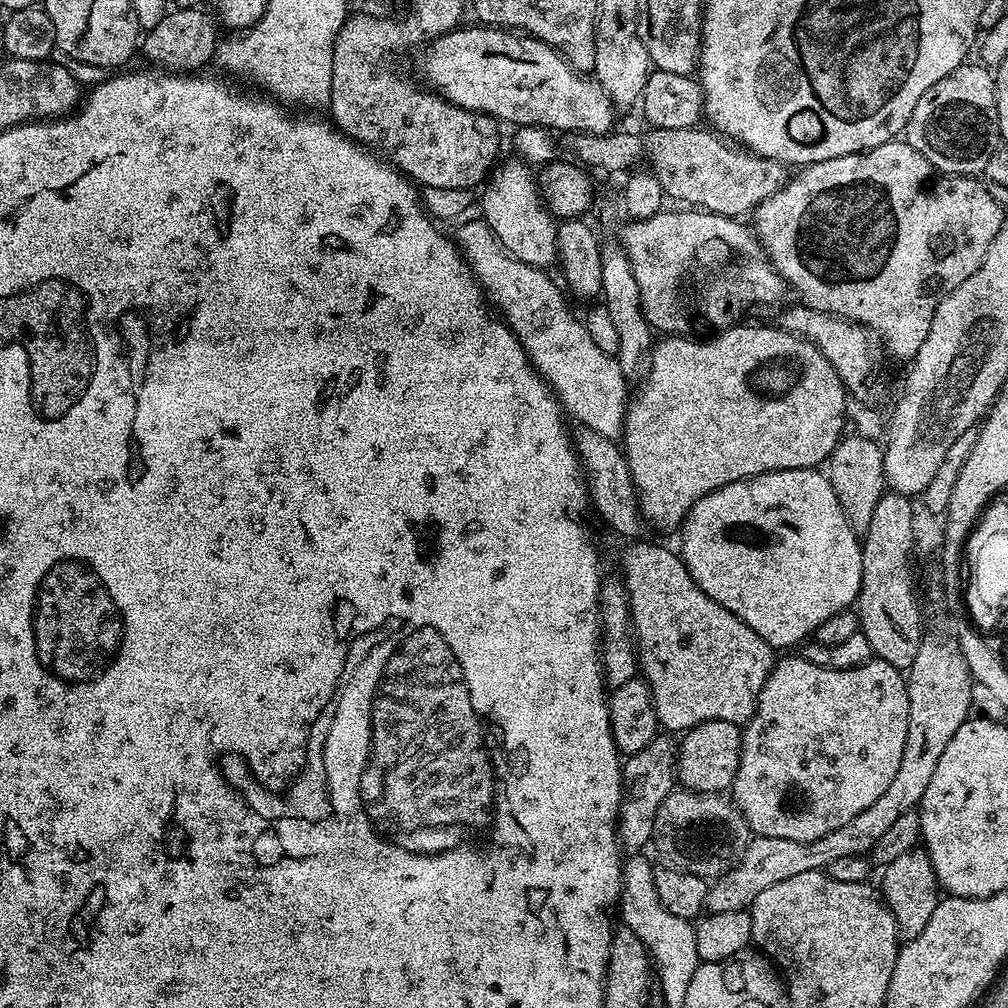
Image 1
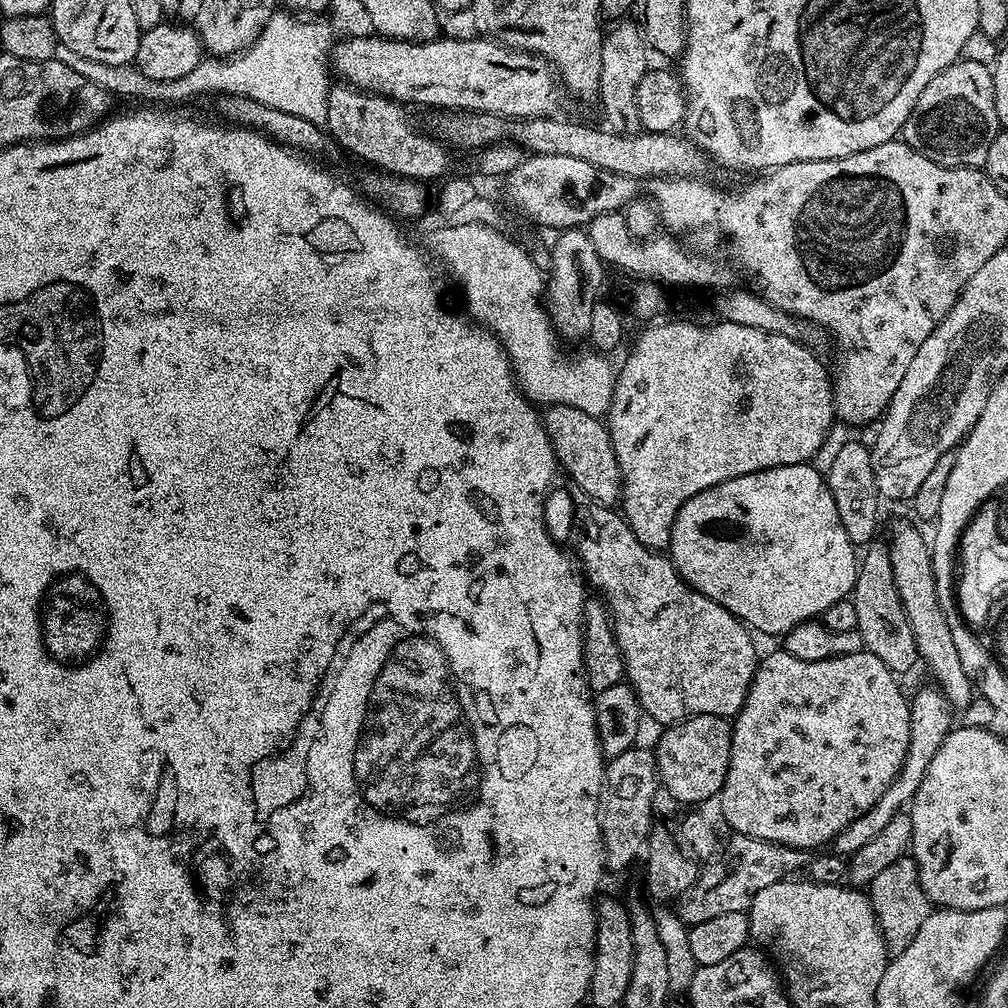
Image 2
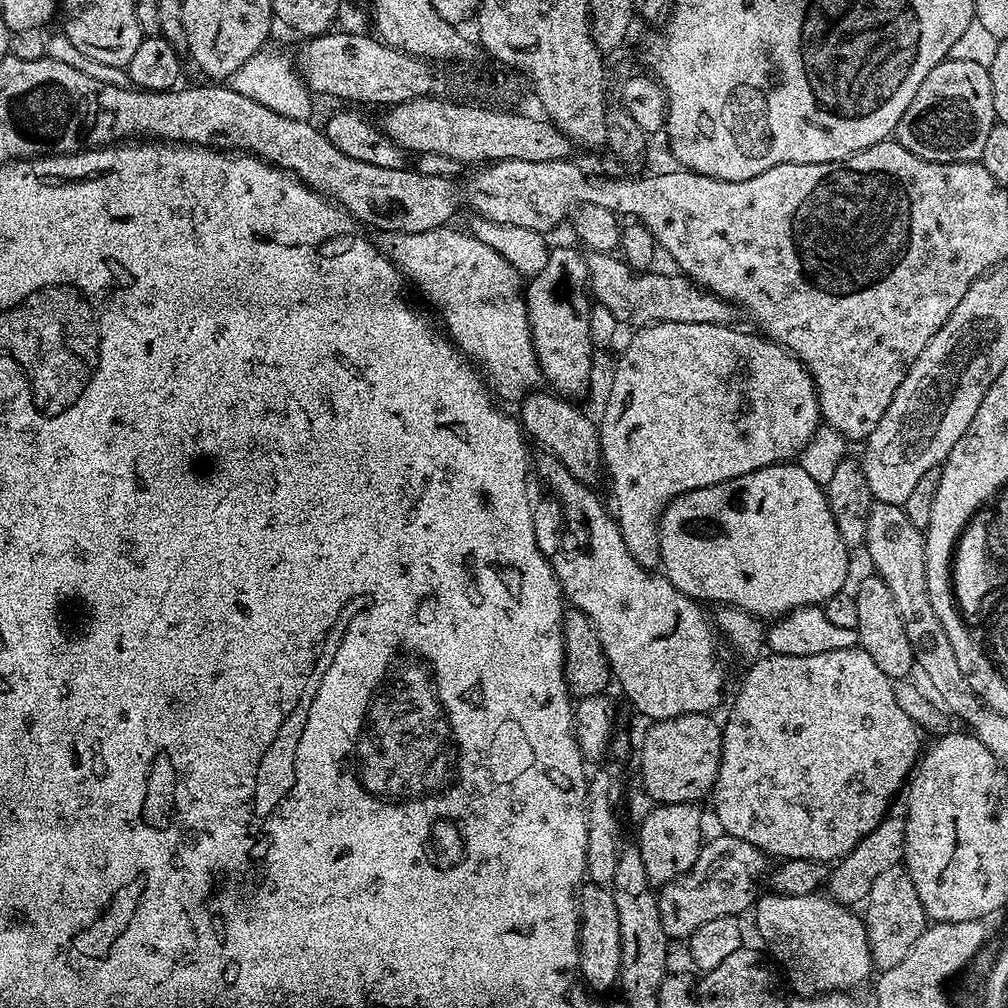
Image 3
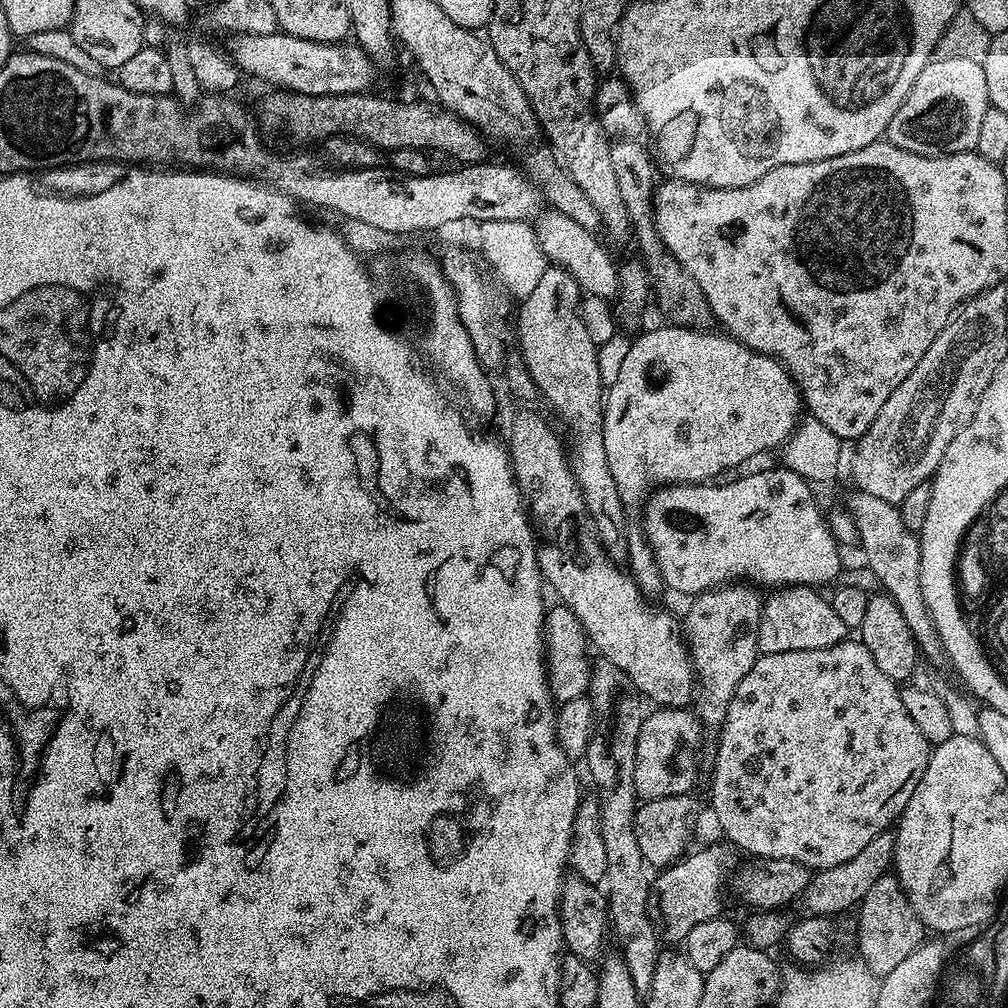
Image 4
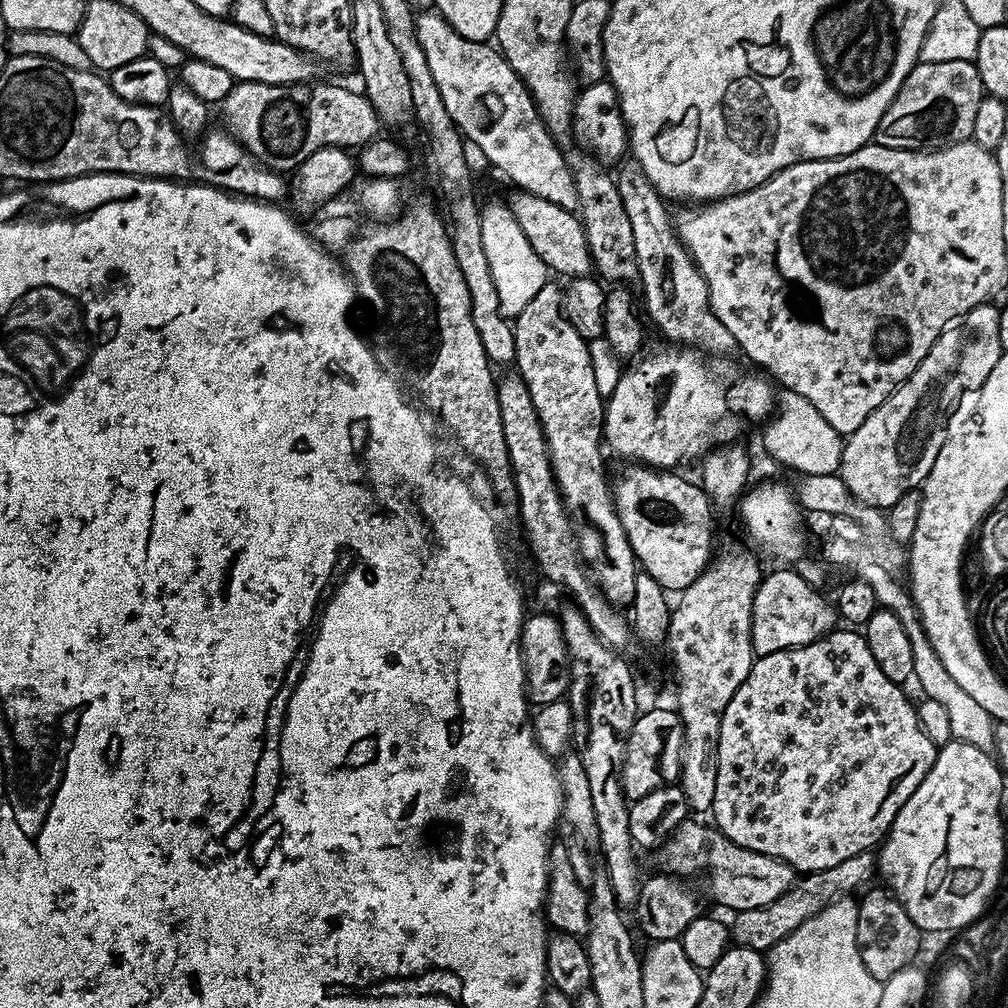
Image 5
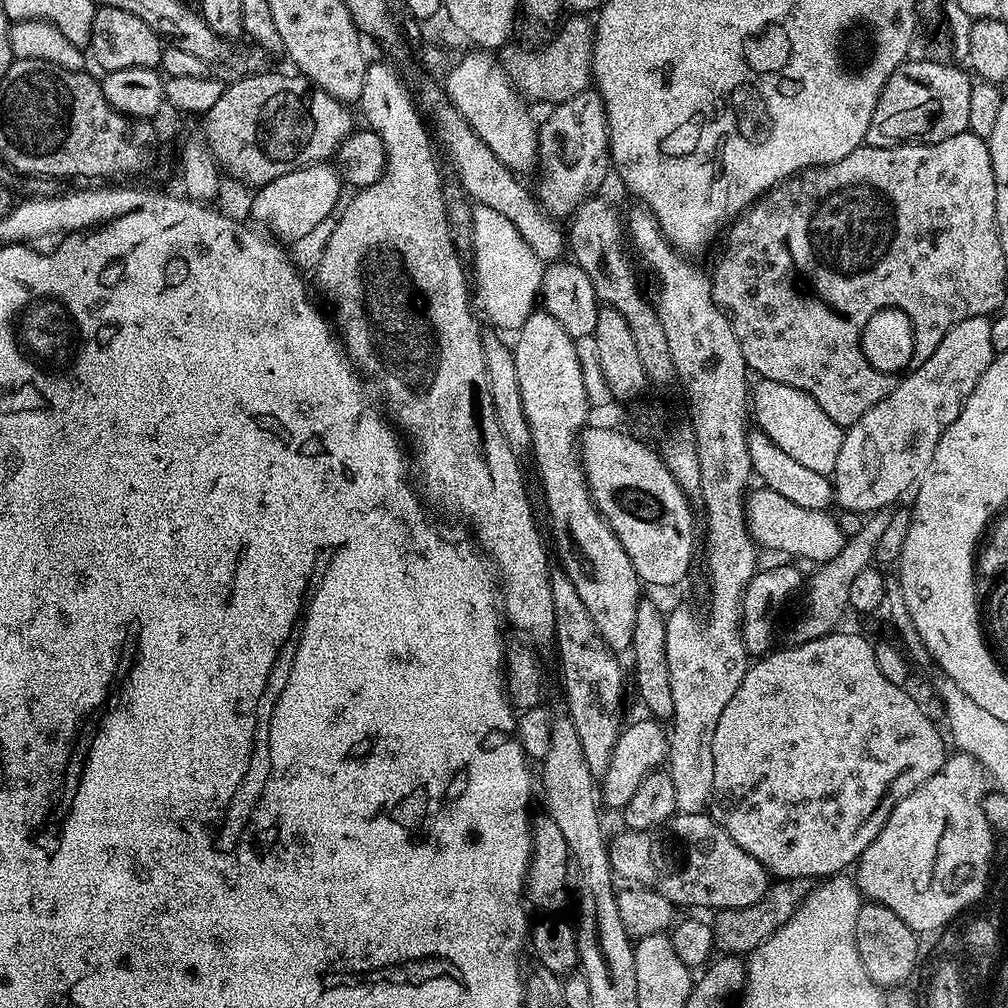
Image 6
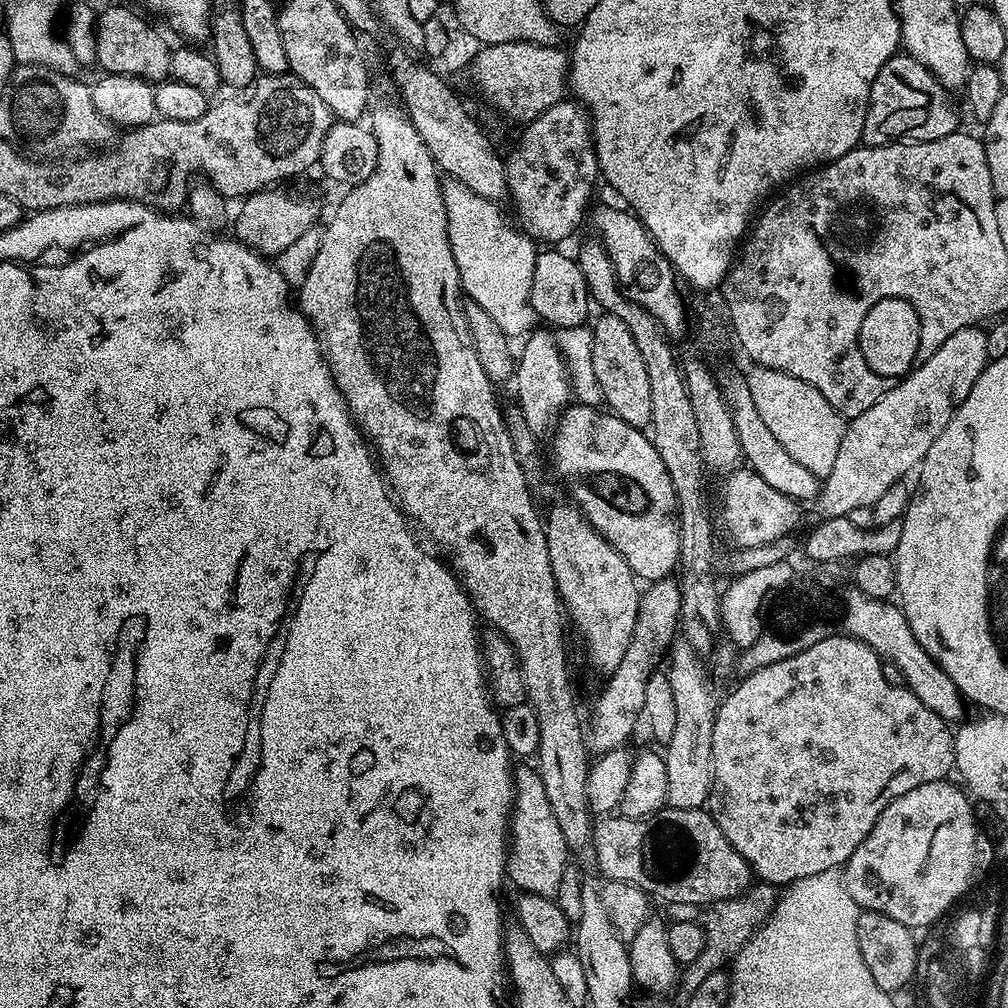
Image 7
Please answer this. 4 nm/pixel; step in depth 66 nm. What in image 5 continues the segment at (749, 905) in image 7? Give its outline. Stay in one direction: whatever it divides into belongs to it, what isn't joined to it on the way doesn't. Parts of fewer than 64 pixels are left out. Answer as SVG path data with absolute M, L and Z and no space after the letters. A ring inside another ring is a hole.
M863 852L854 854L854 858L846 858L846 862L838 862L838 866L830 866L830 870L805 872L794 886L790 886L790 890L786 890L786 894L782 894L782 898L770 902L770 906L758 906L758 910L735 913L731 917L732 922L730 921L731 939L739 947L753 948L761 954L767 953L769 948L782 942L782 938L786 938L794 930L798 930L802 922L818 914L818 910L825 908L831 900L859 893L869 883L867 880L874 876L877 868L877 857L872 852Z

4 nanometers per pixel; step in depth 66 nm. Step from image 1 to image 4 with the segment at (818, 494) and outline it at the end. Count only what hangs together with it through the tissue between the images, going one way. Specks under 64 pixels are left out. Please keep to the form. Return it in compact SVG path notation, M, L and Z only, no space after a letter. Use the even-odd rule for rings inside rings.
M777 466L777 468L768 468L765 472L752 472L749 476L740 476L737 480L732 480L729 484L720 484L721 482L705 482L703 484L670 484L663 488L656 489L642 505L644 512L644 521L642 527L644 536L648 540L650 550L654 552L654 558L658 562L658 570L662 570L665 589L681 592L687 598L695 598L702 592L708 592L712 588L719 588L725 584L731 584L736 581L751 582L753 585L761 586L765 584L768 590L775 590L785 586L824 586L820 584L831 585L840 572L842 561L836 551L838 545L836 539L832 537L832 531L828 528L828 522L825 513L820 513L820 508L816 505L816 496L813 485L804 480L798 474L794 474L789 468Z

